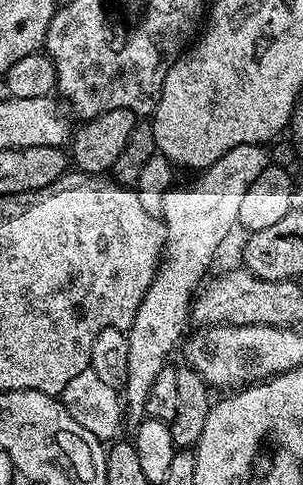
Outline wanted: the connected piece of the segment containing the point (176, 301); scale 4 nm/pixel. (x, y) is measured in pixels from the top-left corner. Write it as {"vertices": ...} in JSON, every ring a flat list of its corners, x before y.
{"vertices":[[245,144,228,150,215,164,201,173,202,176,195,184,187,188,171,186,162,196,161,219,164,221,166,233,166,246,162,250,162,262,158,266,158,273,152,278,152,286,144,294,144,302,136,310,136,318,132,318,132,326,125,329,128,338,128,378,124,389,124,412,134,422,141,421,146,416,146,403,148,402,148,390,152,390,152,382,156,382,160,370,168,366,166,360,174,347,183,343,187,335,186,320,192,316,192,301,199,291,200,285,207,279,206,271,214,260,214,255,222,248,222,243,230,236,230,231,238,228,240,218,240,205,248,186,260,178,260,174,268,166,268,152,263,145]]}

